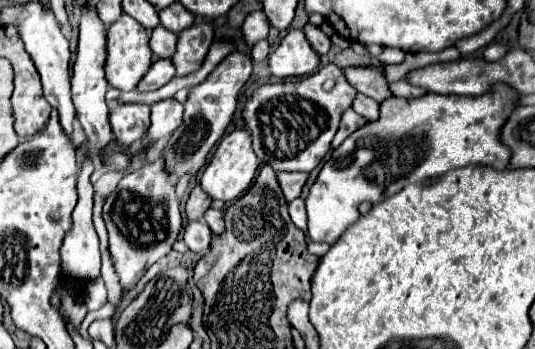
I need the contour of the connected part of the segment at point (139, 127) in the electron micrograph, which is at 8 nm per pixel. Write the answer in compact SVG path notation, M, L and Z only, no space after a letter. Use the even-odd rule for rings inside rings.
M143 103L111 105L109 119L111 119L111 129L113 129L113 135L117 137L117 141L123 147L129 147L131 143L139 141L147 131L149 115L151 115L151 107L143 105Z

